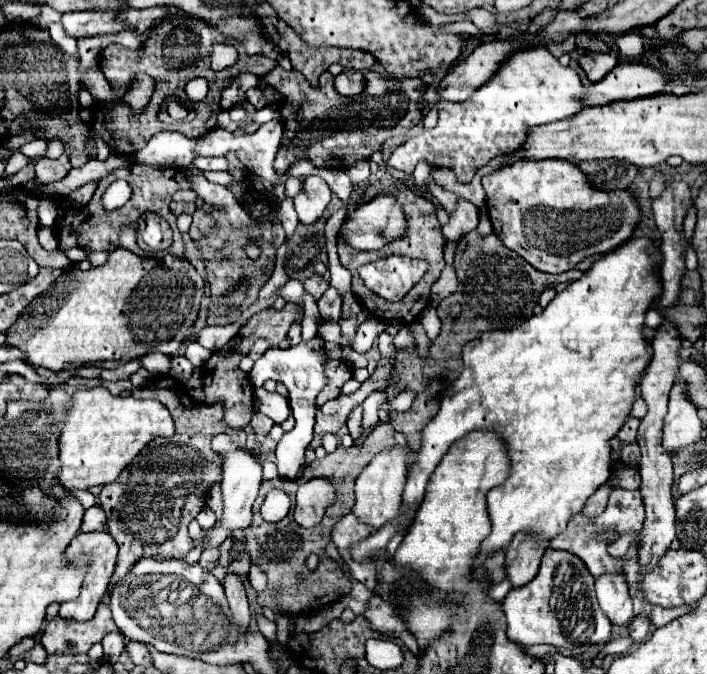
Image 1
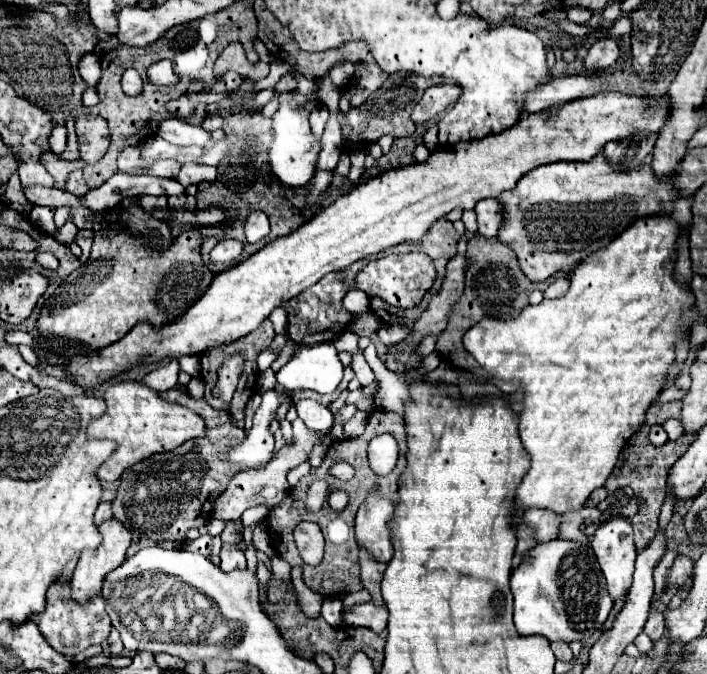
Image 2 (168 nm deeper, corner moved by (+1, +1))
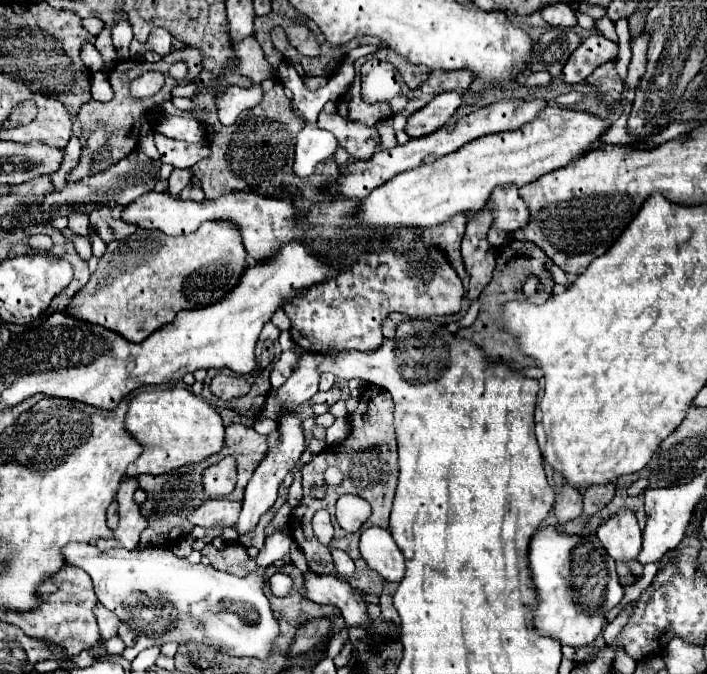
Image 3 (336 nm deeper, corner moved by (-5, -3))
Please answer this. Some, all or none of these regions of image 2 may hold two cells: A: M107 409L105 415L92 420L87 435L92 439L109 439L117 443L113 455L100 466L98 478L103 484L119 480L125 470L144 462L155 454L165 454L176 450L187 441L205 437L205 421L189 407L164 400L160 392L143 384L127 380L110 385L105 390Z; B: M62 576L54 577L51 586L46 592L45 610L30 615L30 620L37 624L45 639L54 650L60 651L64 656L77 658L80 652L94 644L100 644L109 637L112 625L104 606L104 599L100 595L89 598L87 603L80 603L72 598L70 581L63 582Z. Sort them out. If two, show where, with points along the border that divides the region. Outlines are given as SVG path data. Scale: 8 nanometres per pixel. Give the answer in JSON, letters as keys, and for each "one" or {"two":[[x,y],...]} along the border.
{"A":"one","B":"one"}

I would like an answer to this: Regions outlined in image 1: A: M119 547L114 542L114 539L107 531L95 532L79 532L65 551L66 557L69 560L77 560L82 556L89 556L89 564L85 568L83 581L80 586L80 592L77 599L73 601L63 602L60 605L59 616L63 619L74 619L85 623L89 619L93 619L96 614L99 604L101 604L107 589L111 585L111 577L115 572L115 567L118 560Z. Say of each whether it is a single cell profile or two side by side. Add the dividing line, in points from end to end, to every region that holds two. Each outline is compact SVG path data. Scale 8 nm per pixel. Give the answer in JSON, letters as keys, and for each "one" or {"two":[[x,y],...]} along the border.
{"A":"one"}

